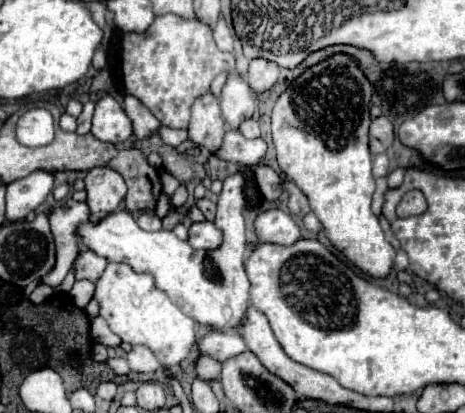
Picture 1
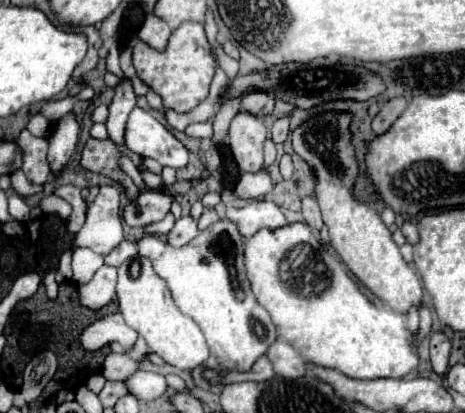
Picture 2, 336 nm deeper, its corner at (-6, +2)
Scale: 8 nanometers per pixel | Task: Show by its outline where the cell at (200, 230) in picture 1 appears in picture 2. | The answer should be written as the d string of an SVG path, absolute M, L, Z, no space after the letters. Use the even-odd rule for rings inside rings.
M182 216L180 220L176 220L174 228L168 232L168 242L174 248L180 248L184 244L188 244L192 238L198 236L198 224L192 216Z

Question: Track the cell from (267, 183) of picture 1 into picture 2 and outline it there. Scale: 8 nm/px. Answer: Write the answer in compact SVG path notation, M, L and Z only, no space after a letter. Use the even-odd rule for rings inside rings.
M264 168L254 174L252 172L242 174L236 184L234 194L244 200L258 200L258 198L264 198L268 192L272 192L272 188L274 188L274 182L272 182L268 170Z

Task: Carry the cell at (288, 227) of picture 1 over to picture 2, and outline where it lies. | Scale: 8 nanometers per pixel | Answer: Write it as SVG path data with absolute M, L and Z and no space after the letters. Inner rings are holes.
M254 200L244 208L228 208L226 212L228 220L236 222L240 228L240 234L244 238L254 236L260 228L276 230L282 226L288 226L288 220L280 206L268 200Z

